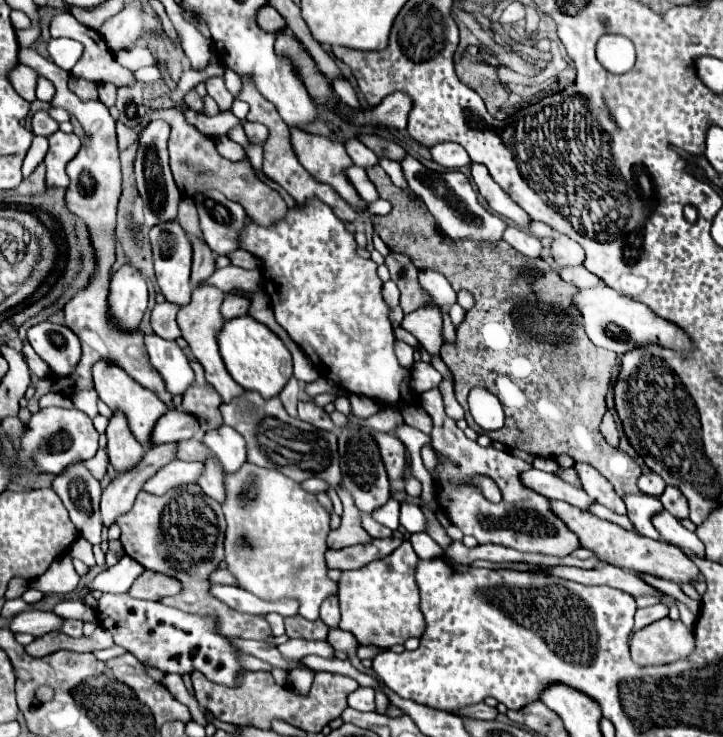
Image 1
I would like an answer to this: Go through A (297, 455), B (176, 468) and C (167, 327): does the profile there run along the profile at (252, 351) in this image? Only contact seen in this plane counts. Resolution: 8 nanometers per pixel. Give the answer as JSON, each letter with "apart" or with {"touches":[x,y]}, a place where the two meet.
{"A":{"touches":[267,398]},"B":"apart","C":"apart"}

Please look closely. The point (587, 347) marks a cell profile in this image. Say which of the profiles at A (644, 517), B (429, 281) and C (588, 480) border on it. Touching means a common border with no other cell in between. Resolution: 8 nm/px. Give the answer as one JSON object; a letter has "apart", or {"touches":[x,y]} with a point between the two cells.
{"A":{"touches":[630,493]},"B":{"touches":[442,275]},"C":{"touches":[602,475]}}

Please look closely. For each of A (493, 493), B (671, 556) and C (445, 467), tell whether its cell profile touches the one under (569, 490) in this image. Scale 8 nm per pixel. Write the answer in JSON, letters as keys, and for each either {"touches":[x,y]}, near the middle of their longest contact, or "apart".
{"A":"apart","B":{"touches":[570,504]},"C":{"touches":[529,487]}}

